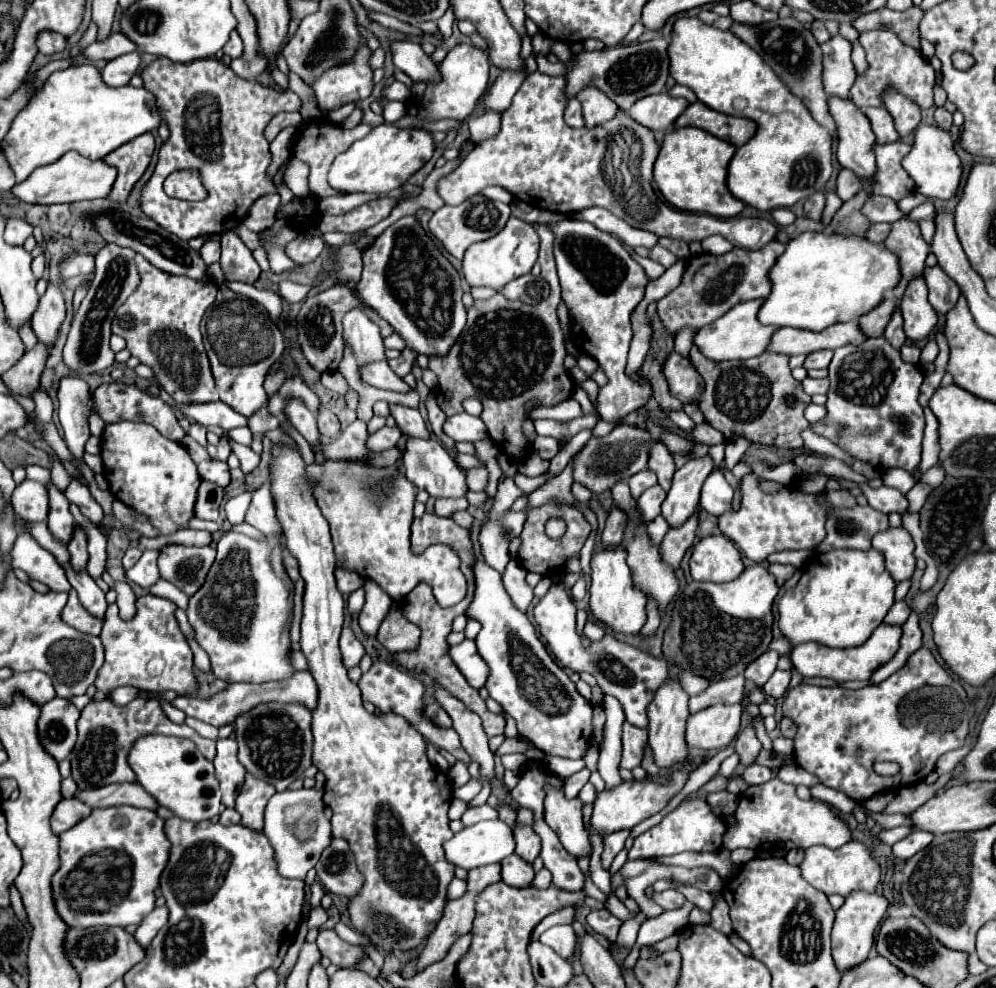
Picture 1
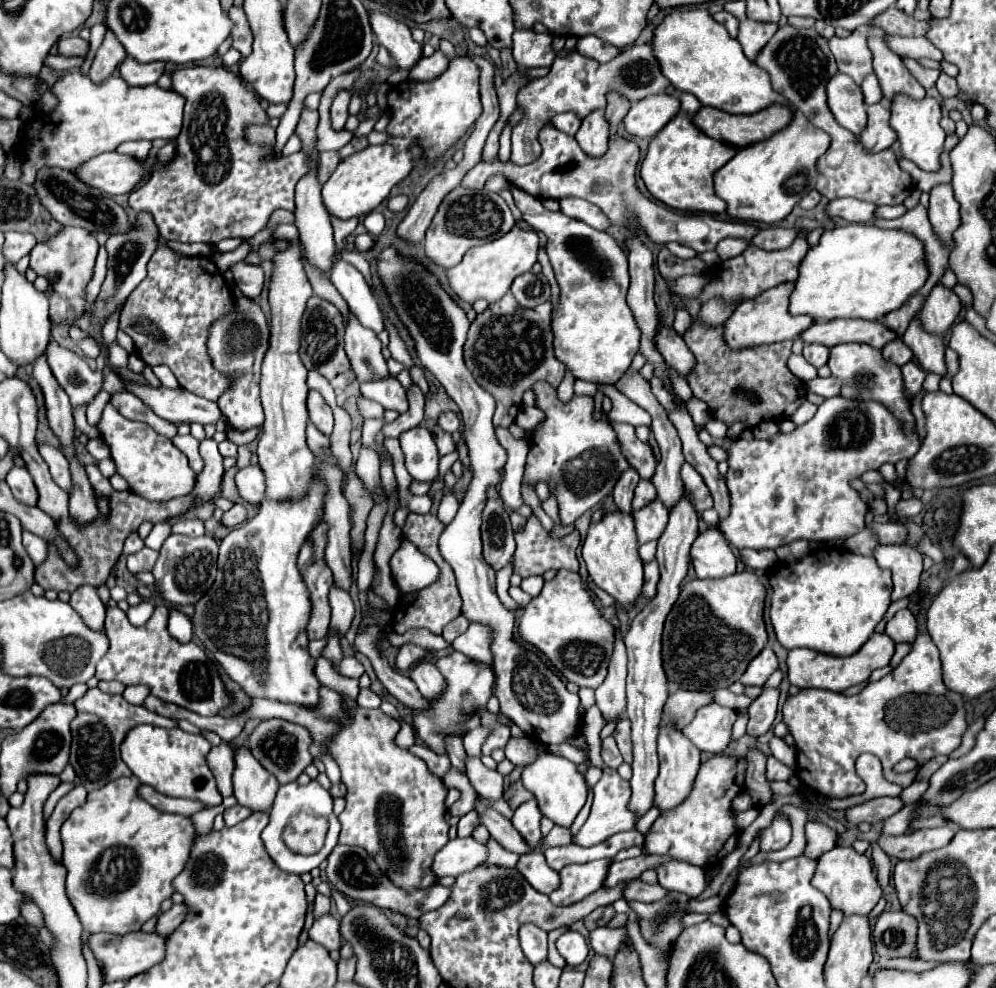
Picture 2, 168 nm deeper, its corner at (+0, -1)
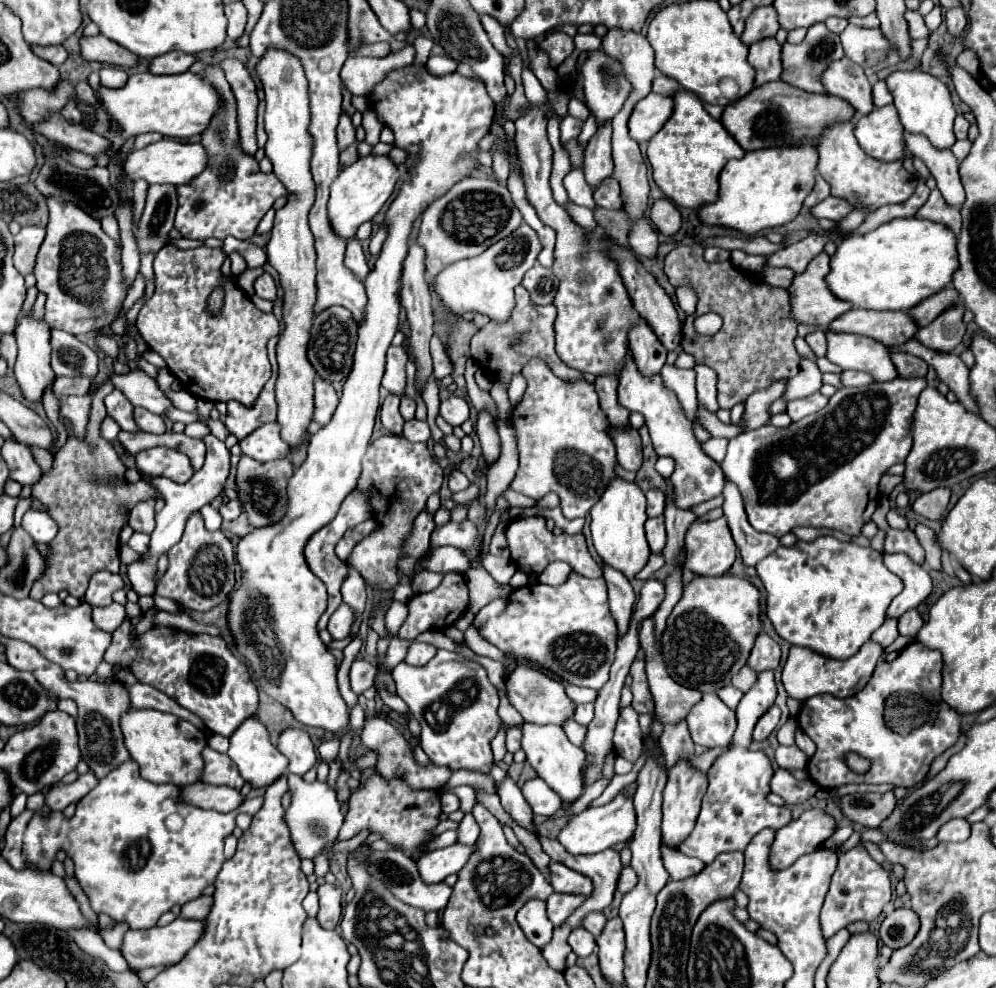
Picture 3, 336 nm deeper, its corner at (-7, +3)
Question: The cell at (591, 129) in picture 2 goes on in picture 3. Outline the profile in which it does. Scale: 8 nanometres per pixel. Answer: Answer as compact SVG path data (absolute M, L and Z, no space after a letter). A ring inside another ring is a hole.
M611 124L599 128L585 150L585 180L593 188L597 188L603 180L611 178L613 160L611 160Z

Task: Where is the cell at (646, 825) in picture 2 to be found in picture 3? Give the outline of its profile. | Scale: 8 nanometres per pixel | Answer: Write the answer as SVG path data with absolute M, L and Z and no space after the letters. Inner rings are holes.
M661 848L663 850L663 862L665 862L665 868L671 876L671 880L683 880L687 876L693 876L697 872L701 872L701 868L705 866L701 860L697 858L689 858L685 856L683 852L677 852L677 850L671 850L671 848Z

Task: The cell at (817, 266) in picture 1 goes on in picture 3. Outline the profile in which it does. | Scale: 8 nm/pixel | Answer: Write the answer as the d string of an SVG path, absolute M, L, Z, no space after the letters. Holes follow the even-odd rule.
M895 218L887 224L881 224L873 232L841 240L837 254L831 256L831 272L827 276L827 284L837 298L855 304L855 308L909 312L919 302L941 292L947 284L951 284L953 274L957 270L959 270L957 236L953 234L951 228L921 218Z

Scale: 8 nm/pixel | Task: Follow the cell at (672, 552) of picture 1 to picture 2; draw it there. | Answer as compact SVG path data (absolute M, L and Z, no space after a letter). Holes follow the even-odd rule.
M656 560L644 564L644 598L656 596L656 586L660 580L660 566Z

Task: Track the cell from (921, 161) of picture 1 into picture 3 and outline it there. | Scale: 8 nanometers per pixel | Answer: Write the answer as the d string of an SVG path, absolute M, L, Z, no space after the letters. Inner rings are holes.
M895 70L887 76L887 88L895 98L895 106L901 118L901 124L907 132L921 132L925 134L935 148L951 148L955 144L953 134L953 120L957 116L949 88L935 76L923 70Z

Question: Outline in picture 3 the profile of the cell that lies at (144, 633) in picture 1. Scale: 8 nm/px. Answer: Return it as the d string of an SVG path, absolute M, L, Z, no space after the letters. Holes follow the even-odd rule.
M125 620L115 632L111 646L105 652L109 664L121 664L129 668L137 680L153 684L177 704L195 712L203 724L219 736L229 738L243 720L253 716L259 708L259 690L251 678L247 664L237 658L223 638L209 634L189 634L167 626L153 626L145 636L129 638L129 620Z

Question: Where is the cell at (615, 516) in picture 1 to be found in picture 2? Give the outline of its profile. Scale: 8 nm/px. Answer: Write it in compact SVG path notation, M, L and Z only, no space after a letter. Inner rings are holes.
M630 468L628 472L624 472L620 476L618 484L614 486L614 504L624 514L632 512L632 492L634 492L638 480L640 480L638 472L634 472L634 468Z

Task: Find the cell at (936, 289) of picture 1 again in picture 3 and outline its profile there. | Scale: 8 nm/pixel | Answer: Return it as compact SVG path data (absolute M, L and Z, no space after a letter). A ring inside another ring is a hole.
M949 308L949 312L943 312L937 320L933 320L933 324L919 328L919 332L913 338L929 350L951 352L963 340L963 336L963 308Z

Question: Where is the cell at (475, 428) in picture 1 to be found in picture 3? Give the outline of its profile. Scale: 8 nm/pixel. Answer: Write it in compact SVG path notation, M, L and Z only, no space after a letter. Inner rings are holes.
M449 396L447 400L441 402L441 412L439 414L451 426L461 426L469 418L469 404L459 396Z

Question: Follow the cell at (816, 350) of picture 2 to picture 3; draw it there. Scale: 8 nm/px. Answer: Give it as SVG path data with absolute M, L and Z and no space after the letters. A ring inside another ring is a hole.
M815 330L815 332L807 334L805 340L811 346L811 350L815 352L815 356L825 356L825 352L827 352L827 340L825 340L825 332L823 330Z

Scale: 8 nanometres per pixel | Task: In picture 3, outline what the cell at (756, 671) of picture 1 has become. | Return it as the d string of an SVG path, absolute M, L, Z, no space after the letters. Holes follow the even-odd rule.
M759 632L757 638L755 638L755 646L749 654L749 666L755 670L755 672L763 672L763 670L773 670L777 668L779 664L779 658L781 658L781 650L779 650L779 644L767 636L765 632Z

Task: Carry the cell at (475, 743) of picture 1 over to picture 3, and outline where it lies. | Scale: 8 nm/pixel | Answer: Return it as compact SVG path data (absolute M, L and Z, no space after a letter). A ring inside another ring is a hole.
M411 642L409 644L409 652L407 652L407 658L405 662L407 664L413 664L413 666L421 666L421 664L427 664L433 656L435 656L437 648L431 646L431 644L423 644L423 642Z

